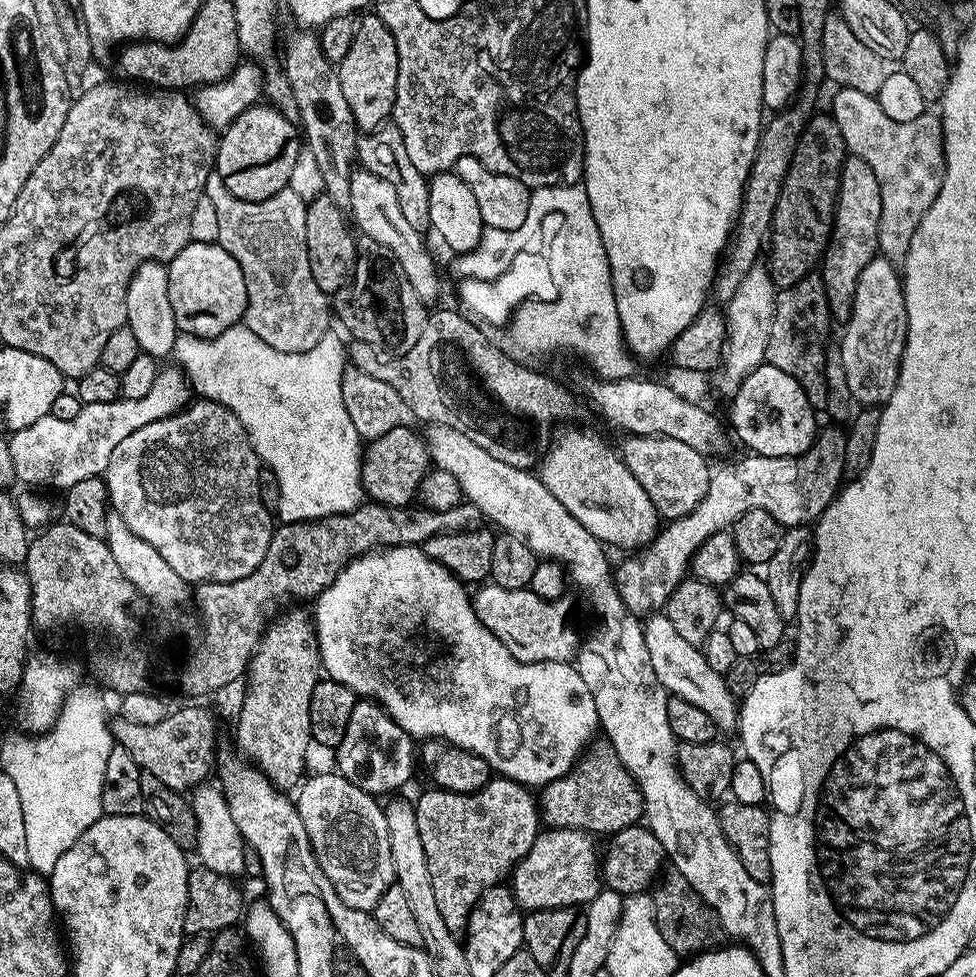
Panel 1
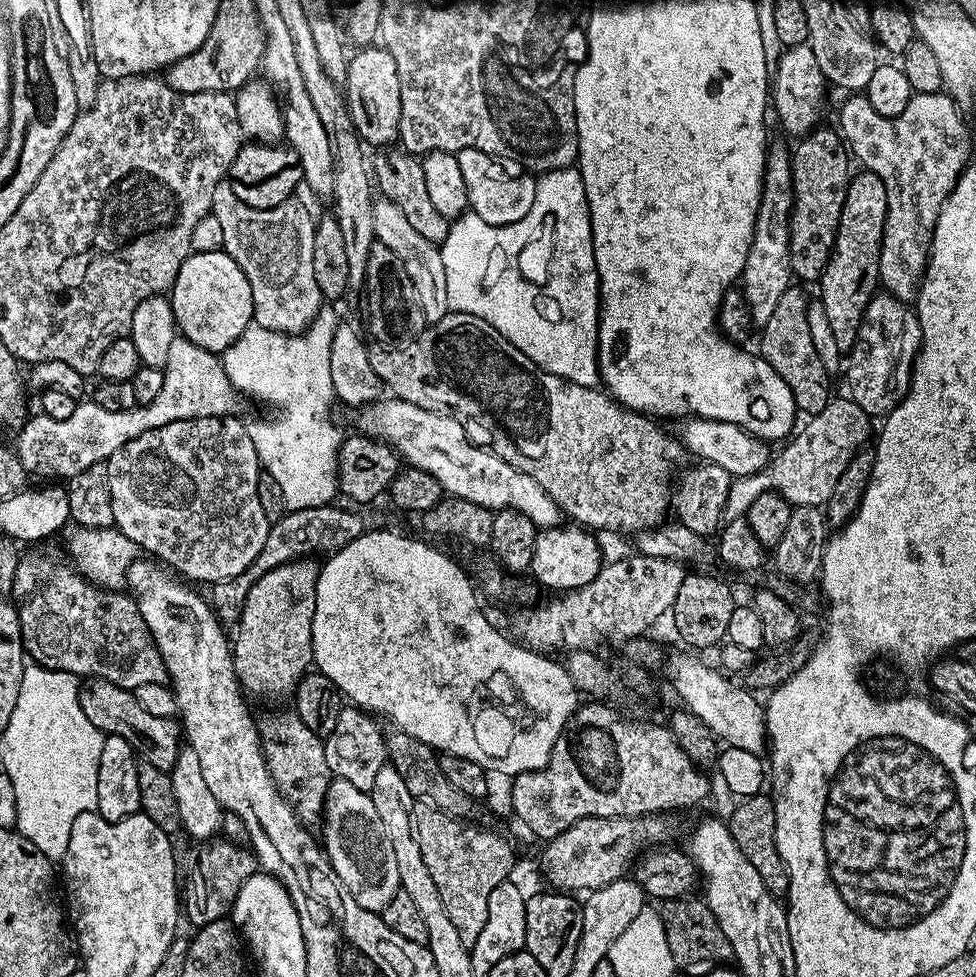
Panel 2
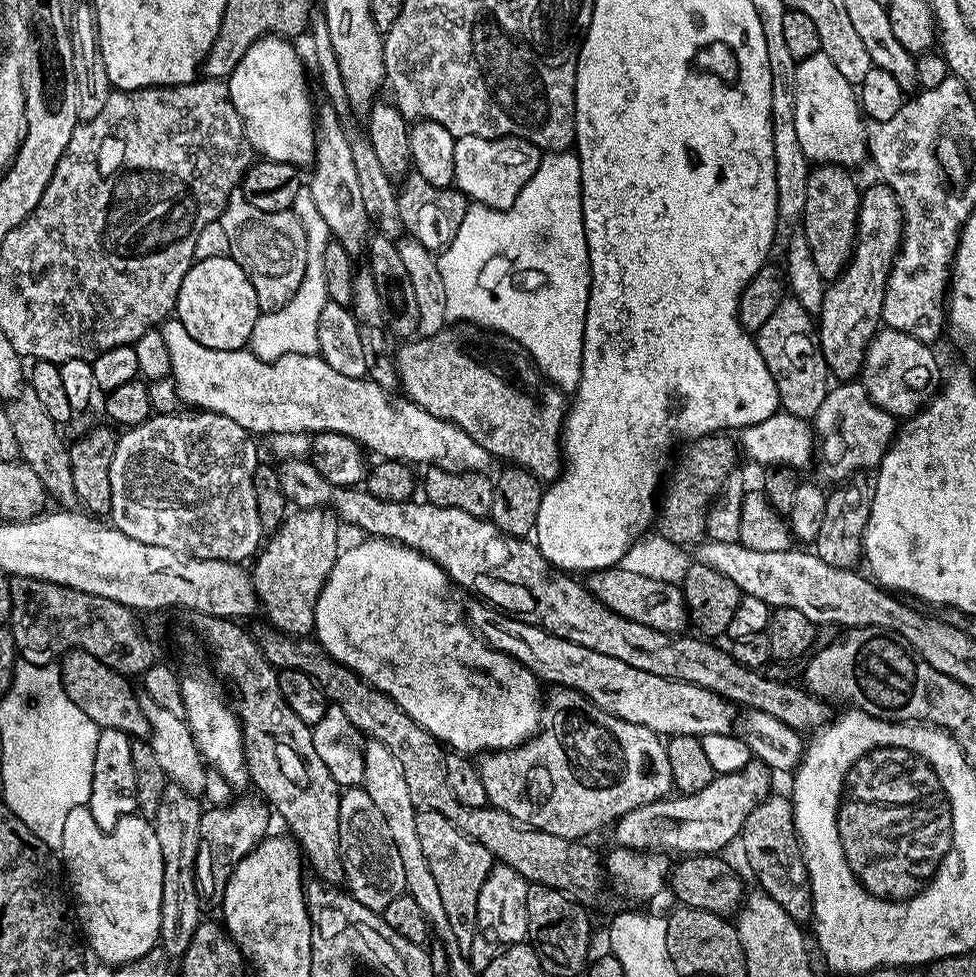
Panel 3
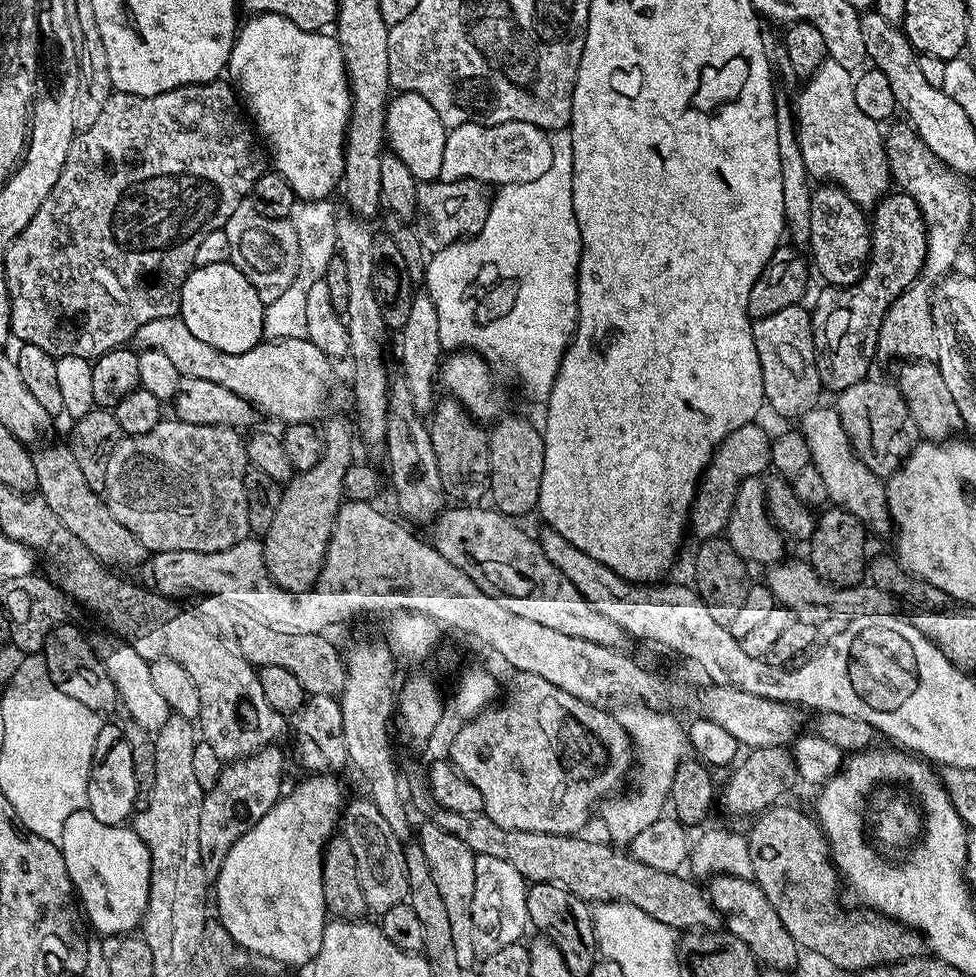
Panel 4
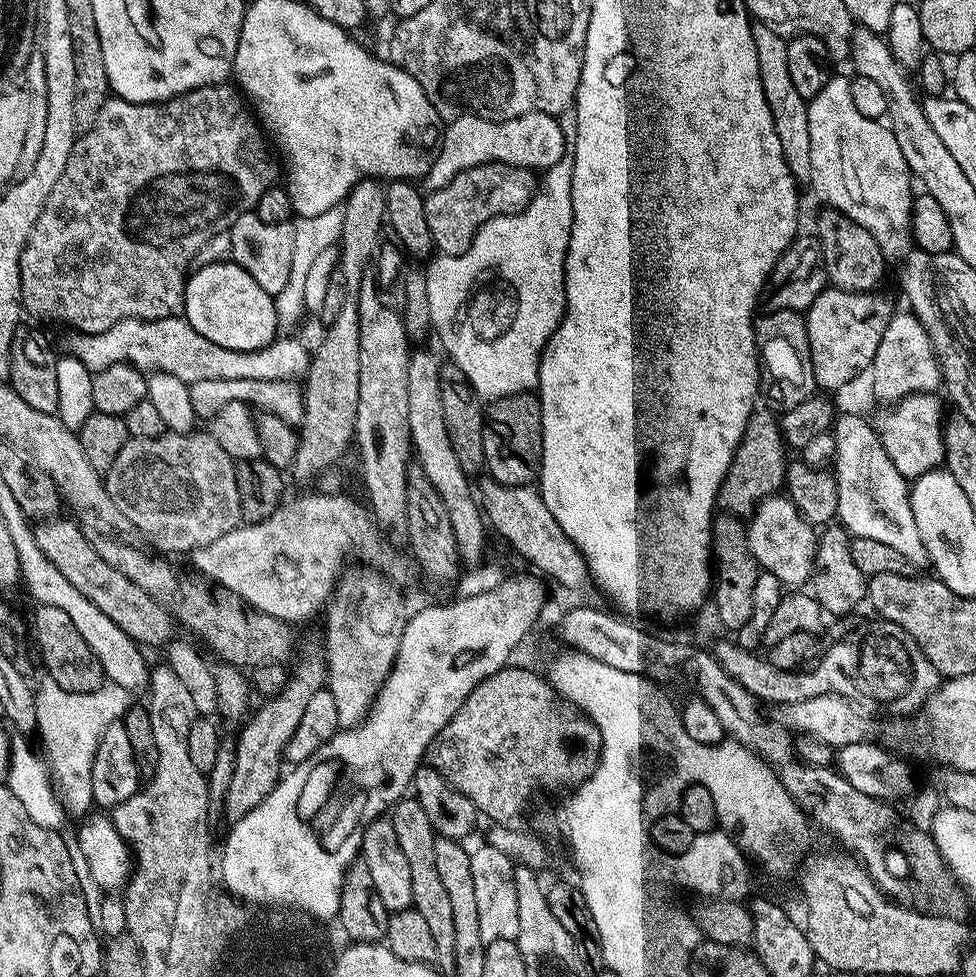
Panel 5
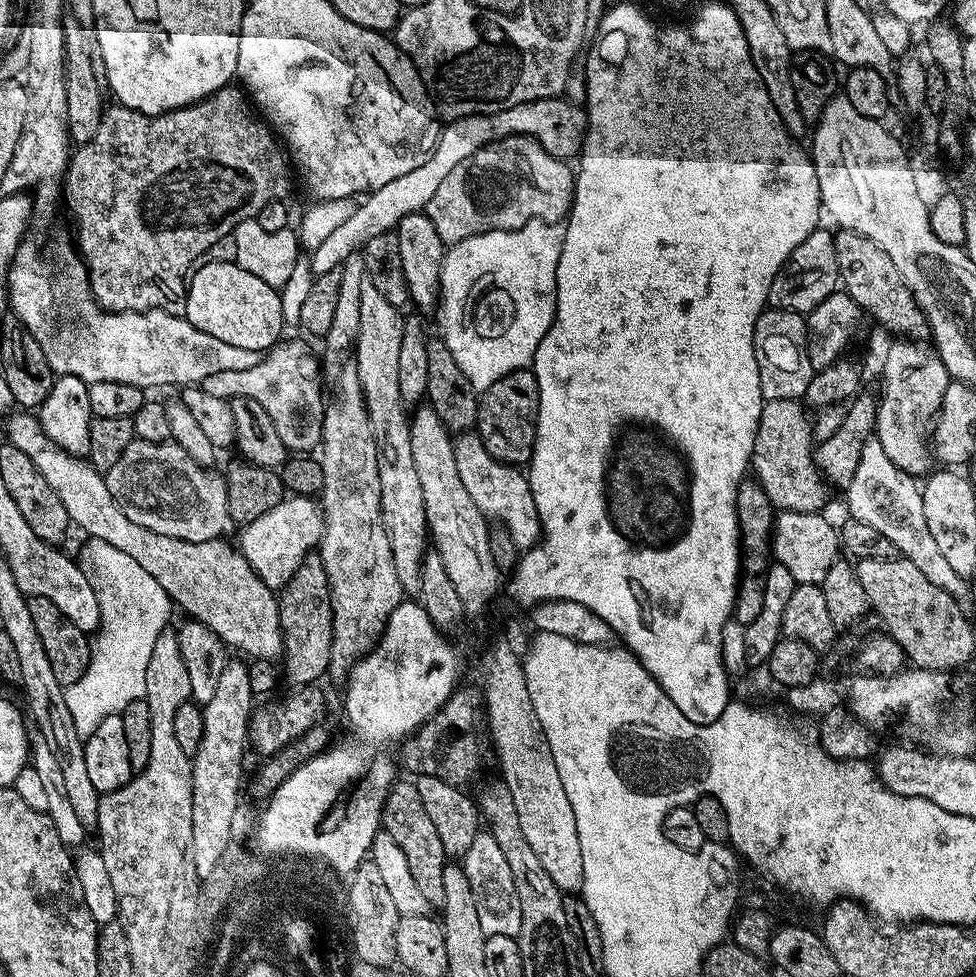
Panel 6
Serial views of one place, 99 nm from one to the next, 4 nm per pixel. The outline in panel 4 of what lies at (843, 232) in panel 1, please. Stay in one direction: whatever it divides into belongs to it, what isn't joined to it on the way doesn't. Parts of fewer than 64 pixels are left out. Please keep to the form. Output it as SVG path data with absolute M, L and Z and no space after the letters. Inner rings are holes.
M903 190L889 191L876 203L870 212L870 227L872 230L872 249L868 255L868 263L864 265L864 273L858 282L845 288L835 286L821 287L820 297L816 305L811 305L812 337L816 351L816 369L821 385L828 388L832 394L844 392L854 386L859 380L869 375L868 367L872 360L877 359L876 343L882 322L890 310L890 306L907 288L912 287L921 279L924 271L924 259L928 253L928 227L924 221L922 210L914 198Z

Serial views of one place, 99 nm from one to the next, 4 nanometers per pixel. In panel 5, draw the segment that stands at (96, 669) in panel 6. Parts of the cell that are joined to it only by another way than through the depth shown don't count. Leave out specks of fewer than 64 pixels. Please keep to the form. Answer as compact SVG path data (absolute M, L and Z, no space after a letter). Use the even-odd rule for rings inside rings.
M105 682L92 692L69 692L63 697L61 704L56 704L57 689L47 687L35 693L36 732L44 747L44 756L52 767L52 776L60 787L60 796L64 799L65 806L76 818L80 818L93 807L90 770L94 766L98 742L102 734L106 734L106 726L123 721L124 714L130 707L130 694L122 686Z

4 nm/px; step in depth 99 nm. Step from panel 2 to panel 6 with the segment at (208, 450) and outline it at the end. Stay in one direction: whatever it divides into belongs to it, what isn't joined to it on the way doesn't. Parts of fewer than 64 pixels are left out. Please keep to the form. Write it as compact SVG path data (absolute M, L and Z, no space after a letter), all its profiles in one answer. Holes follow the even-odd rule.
M134 439L130 446L126 446L122 458L118 458L114 466L110 466L104 481L114 502L118 502L122 514L126 514L130 522L138 522L138 526L146 526L146 530L154 530L154 534L166 534L182 542L206 542L221 539L225 535L223 532L233 527L223 475L219 471L208 472L212 471L196 464L194 458L190 458L190 454L186 454L180 444L159 444Z

